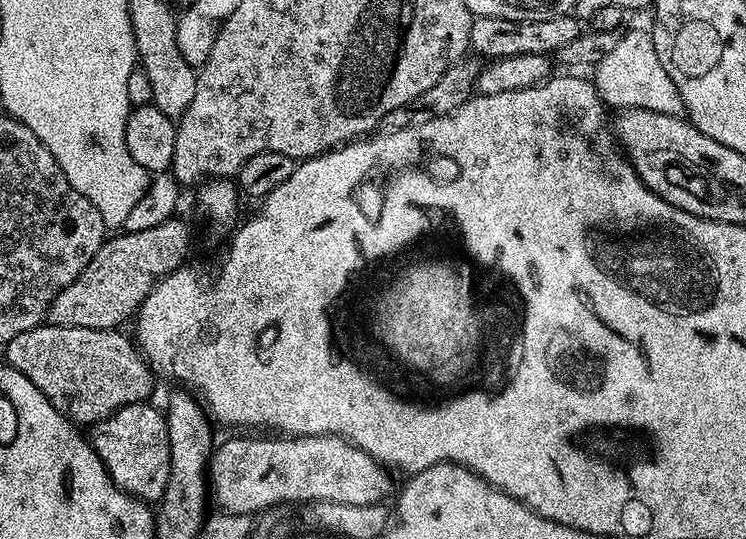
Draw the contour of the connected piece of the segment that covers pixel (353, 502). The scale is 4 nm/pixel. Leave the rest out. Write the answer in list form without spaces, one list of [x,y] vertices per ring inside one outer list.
[[[236,434],[233,440],[224,440],[215,445],[212,450],[212,459],[208,462],[208,479],[210,481],[210,492],[216,500],[221,504],[223,511],[228,514],[235,514],[237,516],[251,517],[253,514],[267,512],[269,509],[277,505],[296,504],[299,500],[308,500],[307,502],[319,502],[325,500],[331,504],[349,504],[350,506],[362,506],[363,504],[380,504],[383,501],[383,496],[387,494],[392,488],[392,480],[389,469],[383,464],[379,464],[370,454],[366,454],[361,448],[357,448],[351,440],[338,436],[295,436],[293,438],[276,438],[280,440],[259,440],[258,437],[252,436],[256,434]]]

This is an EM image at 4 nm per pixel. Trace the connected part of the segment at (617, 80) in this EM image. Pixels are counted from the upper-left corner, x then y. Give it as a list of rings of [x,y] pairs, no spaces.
[[[651,31],[628,32],[617,39],[614,50],[594,65],[594,83],[605,105],[612,110],[641,108],[658,114],[679,116],[684,112],[684,103],[662,62],[658,50],[654,50]]]

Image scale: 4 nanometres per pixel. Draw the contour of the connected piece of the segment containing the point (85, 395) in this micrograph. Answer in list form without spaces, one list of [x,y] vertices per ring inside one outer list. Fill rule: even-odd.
[[[48,322],[26,334],[18,334],[18,338],[3,345],[3,359],[14,370],[26,374],[69,420],[91,426],[122,406],[143,404],[151,397],[148,395],[152,392],[154,373],[137,345],[122,333],[111,328],[64,328]]]

